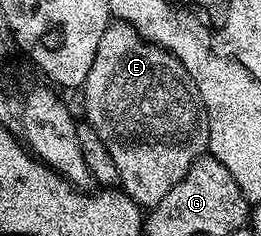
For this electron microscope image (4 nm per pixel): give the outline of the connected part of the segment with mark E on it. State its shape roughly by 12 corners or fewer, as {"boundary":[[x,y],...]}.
{"boundary":[[108,22],[82,85],[122,190],[155,207],[208,150],[175,55]]}

